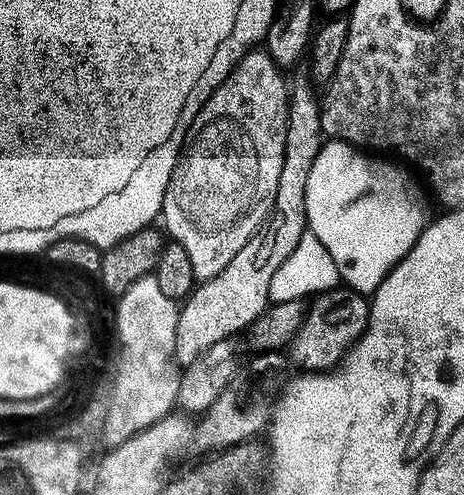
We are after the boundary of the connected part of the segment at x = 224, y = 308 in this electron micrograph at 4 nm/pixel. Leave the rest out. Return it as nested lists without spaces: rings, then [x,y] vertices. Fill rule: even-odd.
[[[306,76],[303,77],[297,78],[295,85],[293,81],[289,89],[285,151],[271,212],[249,243],[245,243],[245,247],[241,247],[241,251],[237,251],[237,255],[225,263],[225,271],[217,271],[213,279],[198,282],[179,305],[175,348],[179,351],[191,349],[191,357],[200,357],[209,351],[209,347],[213,347],[213,343],[232,340],[242,329],[243,332],[250,330],[271,301],[269,283],[273,283],[277,267],[281,267],[281,263],[293,255],[293,247],[297,247],[297,243],[301,243],[301,235],[308,232],[305,183],[309,183],[309,171],[313,167],[313,159],[317,159],[321,151],[325,134],[319,118],[320,98],[317,93],[315,97],[311,90],[312,82]]]

